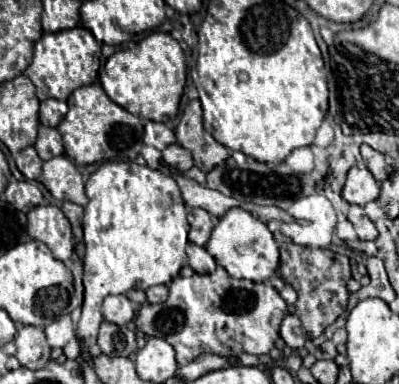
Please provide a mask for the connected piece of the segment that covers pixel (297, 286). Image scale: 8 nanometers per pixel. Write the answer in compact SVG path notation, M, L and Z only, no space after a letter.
M287 241L281 245L279 273L283 281L289 283L299 295L295 303L295 309L297 309L295 315L301 319L311 339L319 337L325 331L325 327L335 323L335 319L345 311L347 299L349 299L345 283L347 279L351 279L349 257L333 253L329 249L307 249L307 247Z

